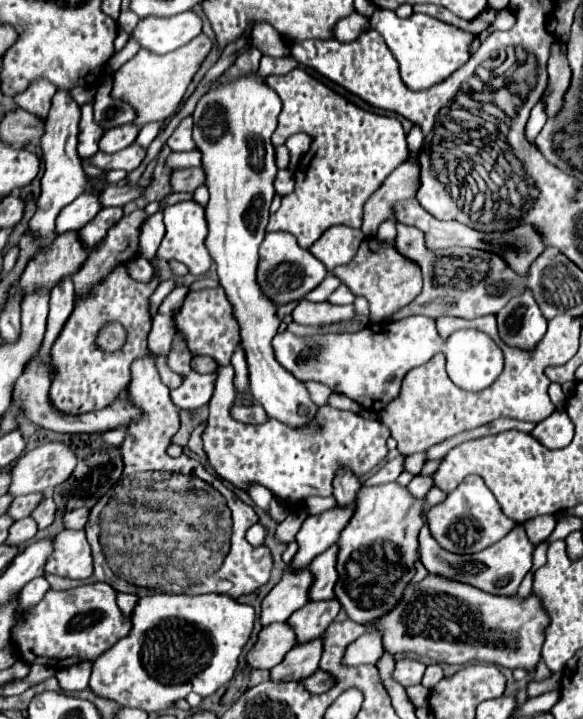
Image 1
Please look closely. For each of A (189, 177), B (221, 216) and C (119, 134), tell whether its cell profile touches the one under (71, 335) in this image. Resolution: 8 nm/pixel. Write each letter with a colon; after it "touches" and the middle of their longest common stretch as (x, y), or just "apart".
A: apart
B: apart
C: apart

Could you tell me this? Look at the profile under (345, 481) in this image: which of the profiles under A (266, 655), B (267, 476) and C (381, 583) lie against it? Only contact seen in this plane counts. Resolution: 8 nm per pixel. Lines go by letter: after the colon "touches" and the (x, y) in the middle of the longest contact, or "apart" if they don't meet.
A: apart
B: touches (338, 471)
C: touches (357, 493)

